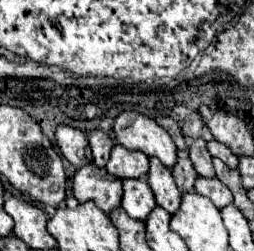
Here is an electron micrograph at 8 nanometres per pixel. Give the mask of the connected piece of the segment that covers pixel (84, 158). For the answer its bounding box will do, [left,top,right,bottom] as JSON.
[56,125,92,169]

